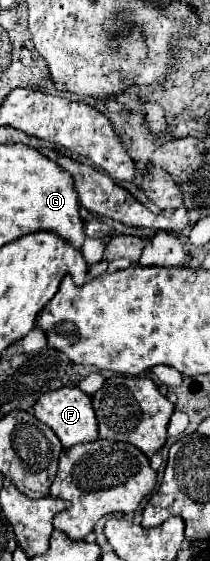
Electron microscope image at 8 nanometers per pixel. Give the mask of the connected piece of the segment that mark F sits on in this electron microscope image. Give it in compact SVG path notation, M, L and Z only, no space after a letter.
M62 387L58 391L52 391L52 393L44 393L36 405L34 405L34 415L38 421L46 423L60 439L60 443L68 449L68 447L74 447L78 443L88 443L88 441L94 441L98 439L98 421L96 421L96 415L94 415L94 409L92 409L92 399L80 391L78 387Z

